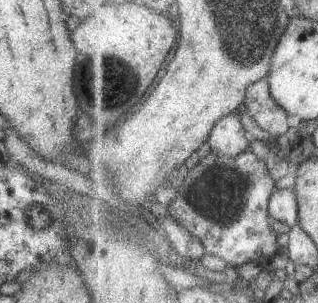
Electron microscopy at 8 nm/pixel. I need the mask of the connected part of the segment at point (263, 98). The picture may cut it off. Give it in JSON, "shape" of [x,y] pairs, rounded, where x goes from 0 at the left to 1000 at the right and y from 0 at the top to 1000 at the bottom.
{"shape":[[[843,254],[814,264],[783,290],[783,317],[764,366],[780,366],[802,403],[852,439],[858,455],[896,446],[915,426],[906,396],[915,376],[874,343]]]}

